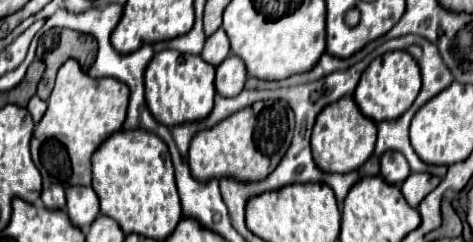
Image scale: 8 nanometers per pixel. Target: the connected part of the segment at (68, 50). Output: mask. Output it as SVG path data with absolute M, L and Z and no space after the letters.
M52 28L50 32L46 32L44 54L42 54L42 62L46 64L46 72L38 84L38 98L48 100L50 92L54 88L56 72L66 60L74 58L80 62L80 66L84 70L88 70L88 66L94 62L96 48L98 46L96 46L94 38L90 38L86 34L78 34L74 30Z

